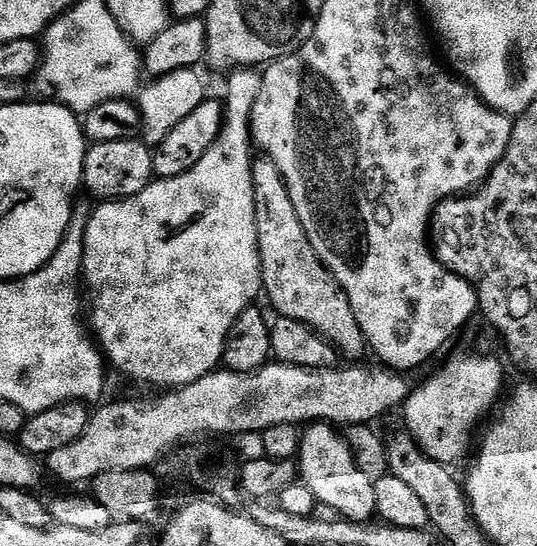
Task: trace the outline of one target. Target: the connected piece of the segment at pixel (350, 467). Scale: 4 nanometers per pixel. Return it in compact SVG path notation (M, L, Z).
M316 422L302 433L297 453L302 483L313 490L316 501L333 506L342 519L366 524L375 516L372 477L359 469L346 439L335 432L332 425Z

